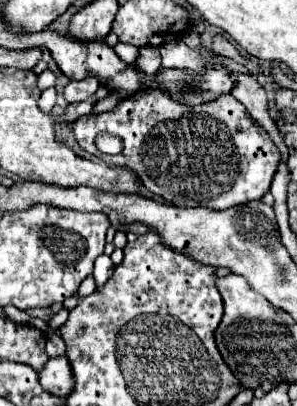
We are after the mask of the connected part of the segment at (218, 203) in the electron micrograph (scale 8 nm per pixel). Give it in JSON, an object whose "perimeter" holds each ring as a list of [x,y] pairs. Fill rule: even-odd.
{"perimeter":[[[139,91],[129,99],[117,103],[117,107],[109,113],[81,117],[73,125],[75,139],[79,147],[107,165],[121,165],[135,171],[139,181],[147,191],[159,195],[167,203],[179,207],[209,207],[209,209],[229,209],[235,205],[243,205],[255,199],[261,199],[273,181],[277,165],[281,161],[281,153],[267,135],[267,131],[249,115],[249,111],[231,95],[221,95],[213,103],[203,103],[197,107],[187,107],[173,101],[167,93]],[[99,133],[113,133],[123,139],[123,151],[119,155],[103,155],[95,147],[95,137]]]}

